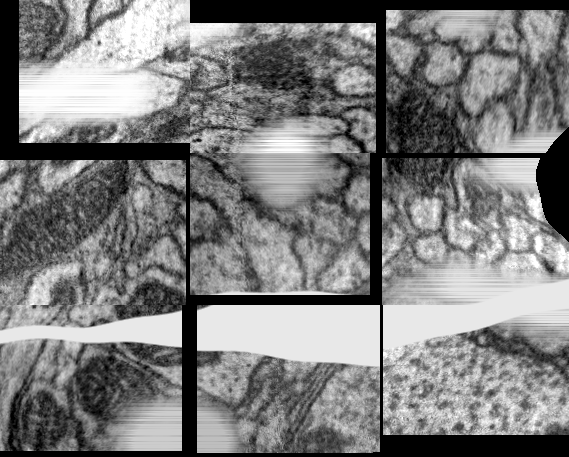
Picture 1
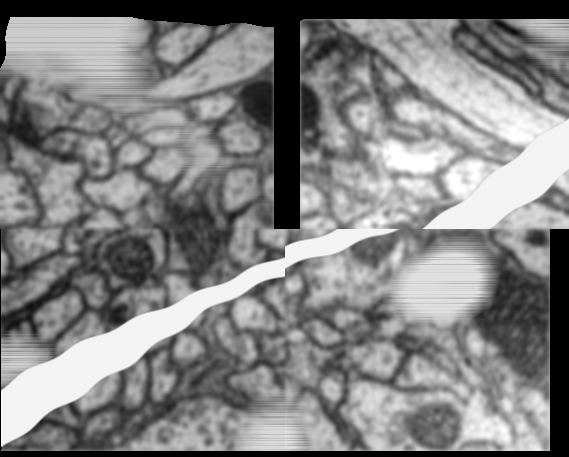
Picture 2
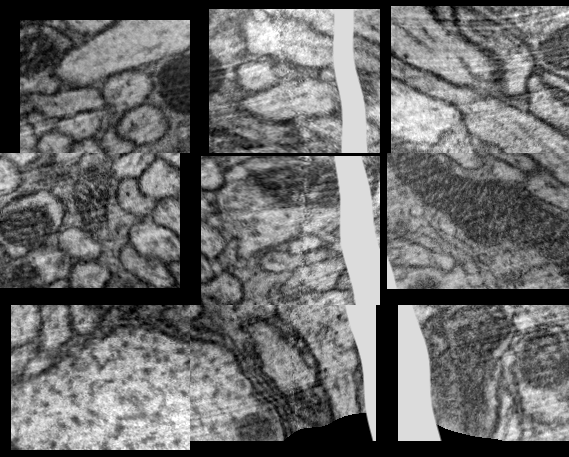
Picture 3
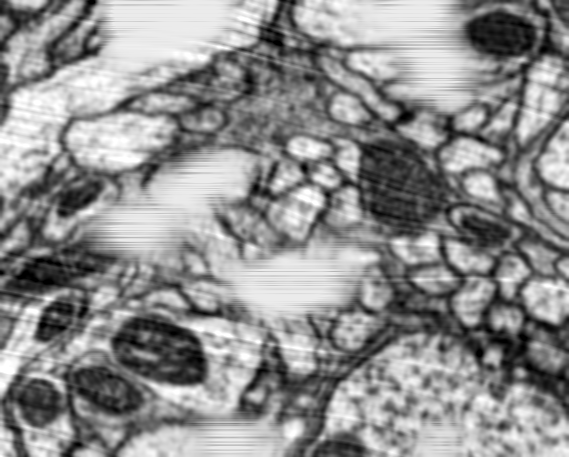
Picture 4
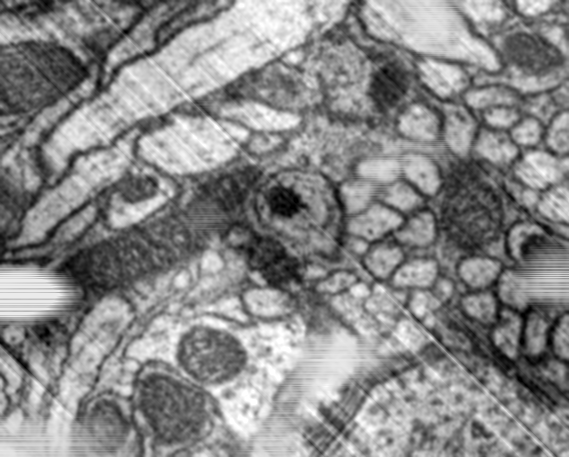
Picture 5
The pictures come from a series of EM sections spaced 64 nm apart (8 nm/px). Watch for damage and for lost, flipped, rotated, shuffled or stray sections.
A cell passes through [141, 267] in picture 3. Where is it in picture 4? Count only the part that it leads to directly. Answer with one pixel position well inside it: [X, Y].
[376, 293]

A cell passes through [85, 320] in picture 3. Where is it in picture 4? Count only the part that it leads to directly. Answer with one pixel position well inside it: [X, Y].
[472, 300]

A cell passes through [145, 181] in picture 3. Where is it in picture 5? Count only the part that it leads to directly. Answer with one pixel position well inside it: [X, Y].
[378, 221]

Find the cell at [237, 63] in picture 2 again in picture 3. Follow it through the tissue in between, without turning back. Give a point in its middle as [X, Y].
[170, 24]

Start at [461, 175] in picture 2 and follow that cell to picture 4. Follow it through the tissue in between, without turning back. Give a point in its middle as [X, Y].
[123, 141]

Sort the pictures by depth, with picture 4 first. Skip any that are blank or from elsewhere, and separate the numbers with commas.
4, 1, 5, 2, 3

